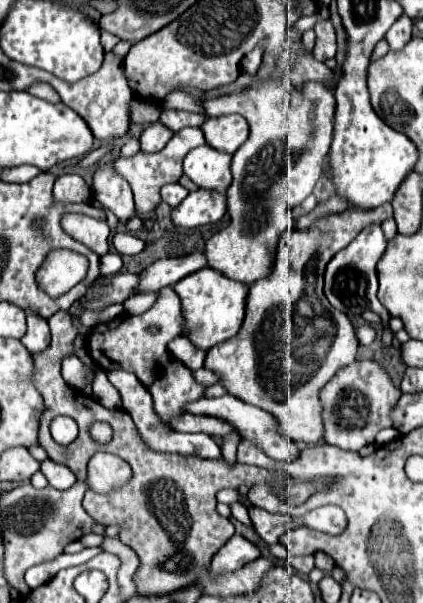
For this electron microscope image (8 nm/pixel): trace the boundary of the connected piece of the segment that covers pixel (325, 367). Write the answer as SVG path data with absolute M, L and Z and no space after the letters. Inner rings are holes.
M383 204L373 210L349 208L339 214L321 216L309 228L297 230L295 234L285 232L277 246L273 272L269 276L257 280L249 288L247 314L245 314L245 322L239 330L239 334L233 336L231 340L219 342L215 348L211 348L207 352L205 368L215 370L221 376L219 382L227 388L227 392L253 406L259 406L259 408L271 412L277 418L277 422L281 424L279 426L281 432L287 438L295 440L298 447L323 442L325 422L321 416L323 404L319 400L319 392L341 368L355 362L357 346L359 346L359 342L353 334L353 324L347 318L347 314L335 310L329 304L329 300L325 298L325 294L321 292L325 264L331 260L331 256L335 256L335 252L339 252L353 240L355 232L359 232L359 228L363 224L371 224L371 220L383 222L385 218L391 218L391 216L393 216L391 204ZM287 360L293 360L293 364L287 366Z

